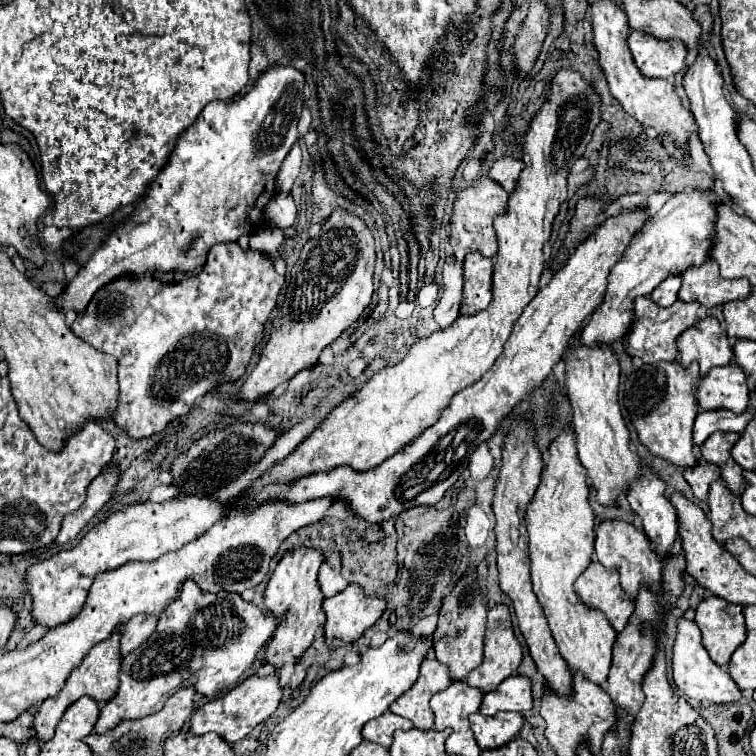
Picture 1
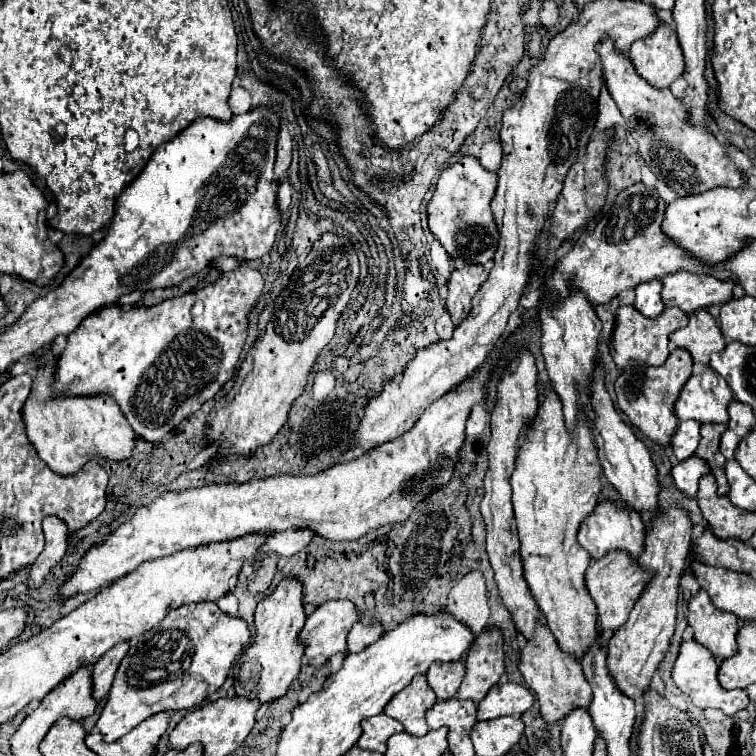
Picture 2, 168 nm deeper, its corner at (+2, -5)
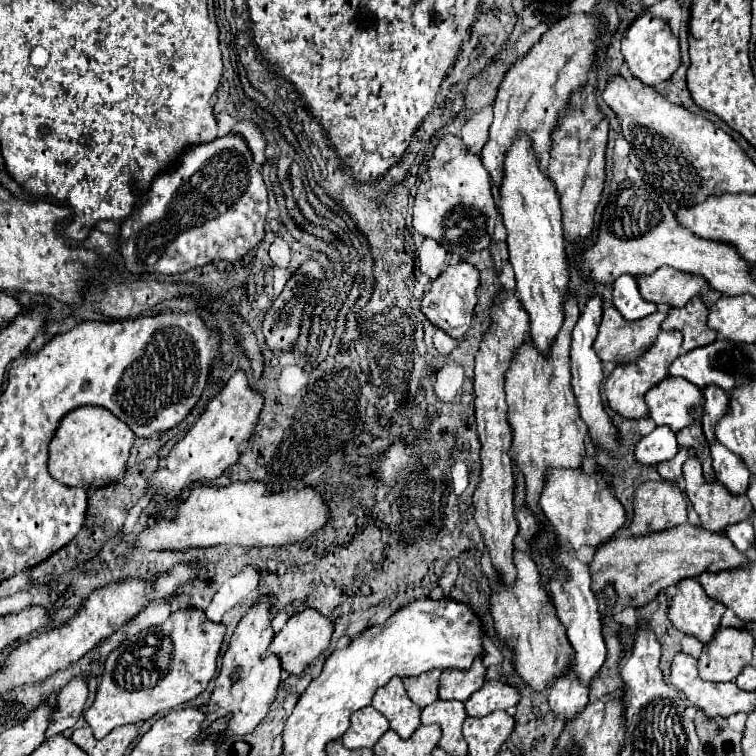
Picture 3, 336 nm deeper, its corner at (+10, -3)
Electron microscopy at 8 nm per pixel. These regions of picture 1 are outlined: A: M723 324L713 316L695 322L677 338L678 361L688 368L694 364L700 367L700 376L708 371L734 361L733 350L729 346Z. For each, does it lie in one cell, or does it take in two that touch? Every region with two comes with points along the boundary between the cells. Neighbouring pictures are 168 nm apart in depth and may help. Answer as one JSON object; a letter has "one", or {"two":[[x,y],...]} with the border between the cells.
{"A":"one"}

